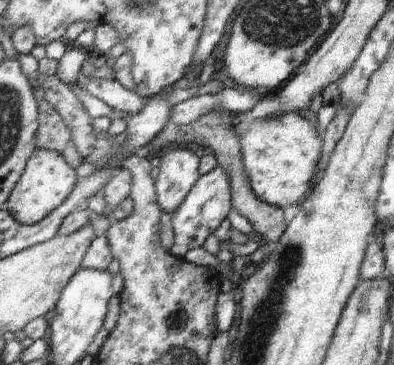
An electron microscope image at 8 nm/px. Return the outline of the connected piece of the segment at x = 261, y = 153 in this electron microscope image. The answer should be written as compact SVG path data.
M273 113L251 119L246 130L237 137L251 189L260 201L283 209L285 205L300 204L314 189L313 177L321 157L322 137L301 113Z

